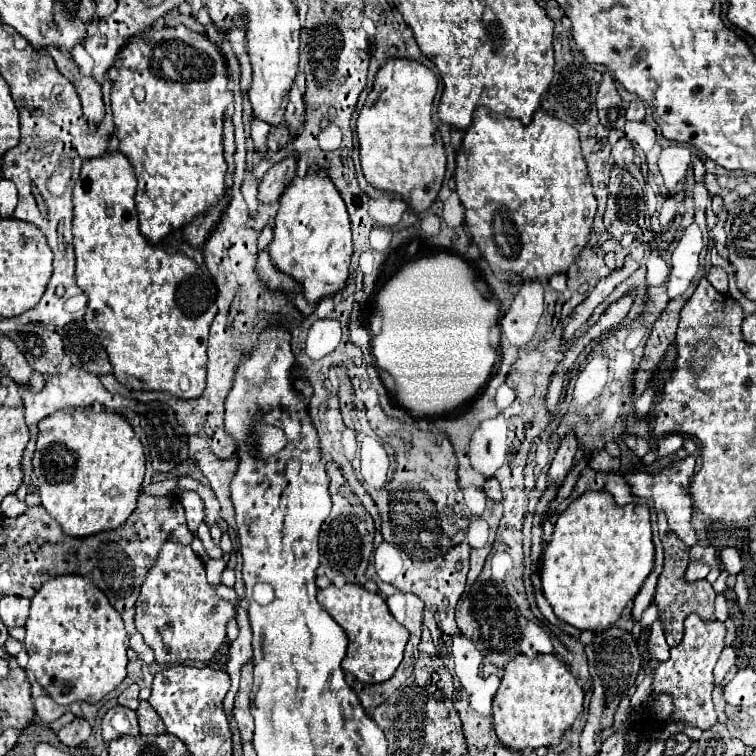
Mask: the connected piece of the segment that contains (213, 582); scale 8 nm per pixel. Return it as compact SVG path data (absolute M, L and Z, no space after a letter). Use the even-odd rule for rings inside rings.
M208 560L206 562L206 572L208 572L208 582L212 586L212 590L216 590L220 586L220 576L226 568L224 560Z

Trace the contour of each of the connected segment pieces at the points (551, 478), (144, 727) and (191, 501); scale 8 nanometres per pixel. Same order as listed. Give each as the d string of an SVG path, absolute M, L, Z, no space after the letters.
M566 434L550 468L548 468L548 482L564 482L566 480L568 472L572 470L576 450L578 450L578 444L576 444L574 434Z
M140 702L136 714L138 714L142 734L164 734L166 732L162 718L156 714L156 710L152 710L152 706L148 702Z
M184 492L180 496L180 502L186 510L186 522L188 522L188 530L198 528L204 520L204 502L200 500L200 496L196 492Z

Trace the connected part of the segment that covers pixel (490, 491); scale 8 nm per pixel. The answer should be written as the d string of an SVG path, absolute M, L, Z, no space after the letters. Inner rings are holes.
M488 478L484 484L484 494L492 500L492 502L502 502L502 490L496 478Z

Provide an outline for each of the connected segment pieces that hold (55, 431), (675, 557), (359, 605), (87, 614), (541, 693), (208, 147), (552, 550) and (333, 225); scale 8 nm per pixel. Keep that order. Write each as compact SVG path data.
M86 408L82 412L66 414L62 410L56 410L38 422L38 440L32 468L38 478L42 506L52 518L60 522L62 530L70 536L92 536L122 526L136 508L138 490L144 478L144 462L146 456L142 442L136 438L134 428L128 424L128 420L116 412L96 412L94 408Z
M662 514L658 516L658 534L660 534L660 540L664 546L664 570L662 570L658 584L656 584L654 602L658 604L658 610L660 610L660 618L664 624L668 646L678 646L682 632L684 632L684 620L688 618L688 614L698 612L702 618L714 620L712 610L714 610L716 592L712 588L708 590L706 586L702 586L704 582L684 582L684 572L688 566L688 546L676 538L676 534L668 528L666 518Z
M330 584L328 588L318 590L318 602L324 610L330 612L330 616L348 636L348 650L346 658L342 660L342 668L366 684L386 682L402 662L408 632L394 620L384 598L380 594L368 592L358 584L344 584L342 588Z
M68 574L60 578L50 578L36 592L30 604L30 616L26 620L24 648L30 656L26 670L32 670L38 684L56 702L100 702L108 692L112 692L126 678L126 640L128 632L120 614L110 606L102 590L98 590L84 576Z
M518 654L504 668L500 688L494 696L494 730L504 746L516 752L530 752L540 746L550 746L554 740L562 738L562 734L570 730L572 722L580 716L582 706L582 688L554 654L540 654L534 658Z
M176 26L176 28L164 28L164 30L148 30L144 34L136 34L136 38L132 38L126 48L120 52L118 58L118 68L120 68L120 76L112 86L112 114L114 114L114 134L120 140L120 152L128 158L128 162L132 164L132 170L138 178L138 192L136 192L136 210L138 210L138 220L140 220L140 232L142 236L150 242L150 244L160 244L160 240L164 236L168 236L170 232L186 226L188 222L192 222L196 216L206 214L208 210L216 208L220 204L220 198L224 198L226 194L226 172L228 166L224 162L224 112L228 108L228 104L232 104L232 92L228 88L230 84L230 72L226 66L226 60L222 56L222 52L204 36L198 32L192 32L184 26Z
M586 492L558 516L552 540L542 558L542 592L554 614L578 630L606 630L622 614L624 606L634 600L642 582L654 568L654 544L650 530L650 510L644 504L618 506L610 492Z
M326 168L306 172L306 176L294 176L286 186L278 202L274 240L268 250L276 268L304 284L308 302L320 302L344 286L352 256L350 218L340 192L328 180Z

